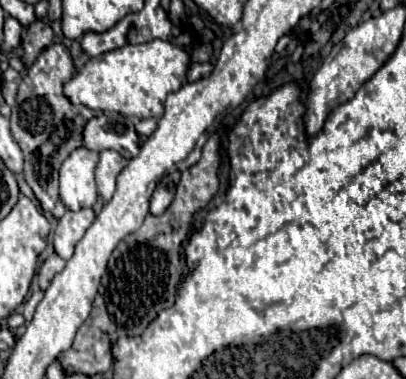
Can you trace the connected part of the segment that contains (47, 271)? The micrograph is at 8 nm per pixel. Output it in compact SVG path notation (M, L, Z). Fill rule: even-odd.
M56 253L50 255L44 261L44 265L40 267L40 271L38 271L38 285L40 285L40 289L48 289L50 283L52 283L52 277L56 273L60 273L60 269L64 269L64 265L66 265L66 261L62 257L58 257Z

